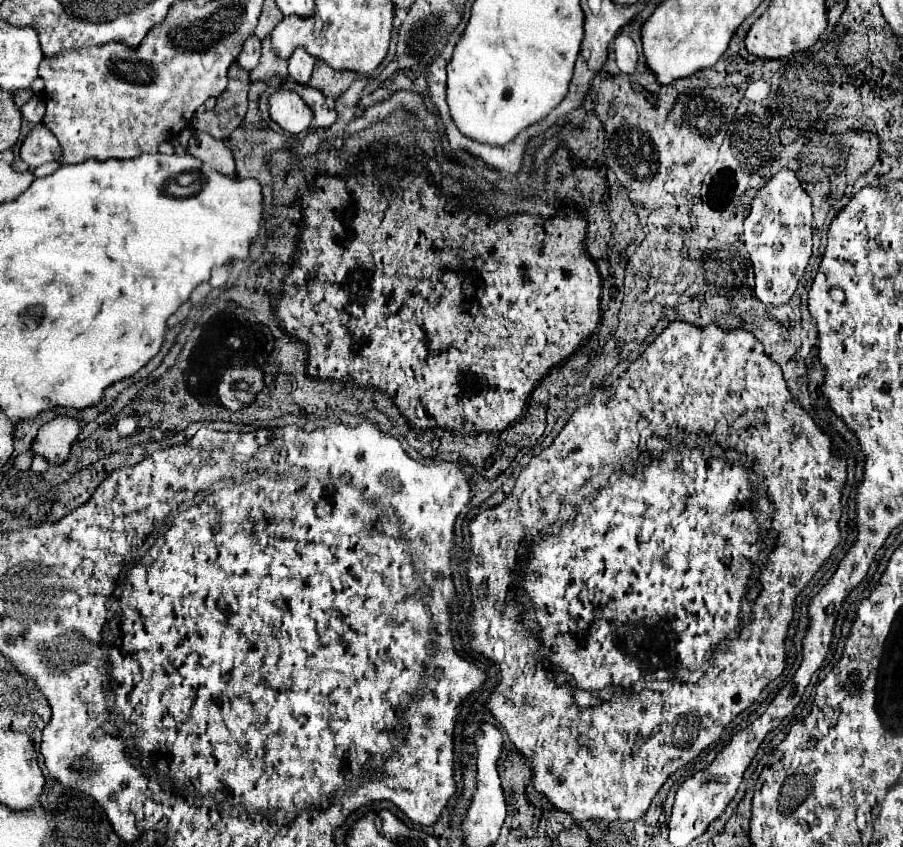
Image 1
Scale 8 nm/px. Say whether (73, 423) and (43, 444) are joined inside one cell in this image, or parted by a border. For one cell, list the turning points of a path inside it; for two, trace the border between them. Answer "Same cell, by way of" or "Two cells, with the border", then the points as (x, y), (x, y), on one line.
Same cell, by way of (58, 435)

